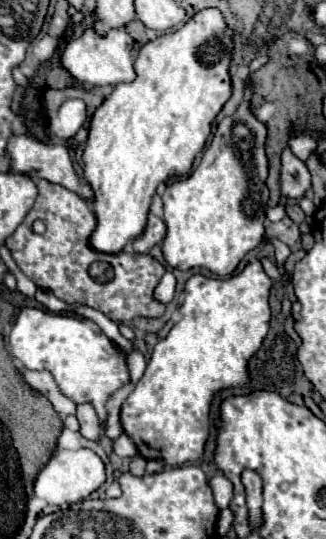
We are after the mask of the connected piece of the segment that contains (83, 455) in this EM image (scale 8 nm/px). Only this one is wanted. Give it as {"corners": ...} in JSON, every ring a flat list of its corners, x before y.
{"corners":[[90,448,62,450,62,452,56,452,38,474,34,482,34,494,38,498,44,498,48,504,64,506,64,504,74,504,88,498,92,492,96,492,104,484,104,480,106,480,106,466,94,450]]}

